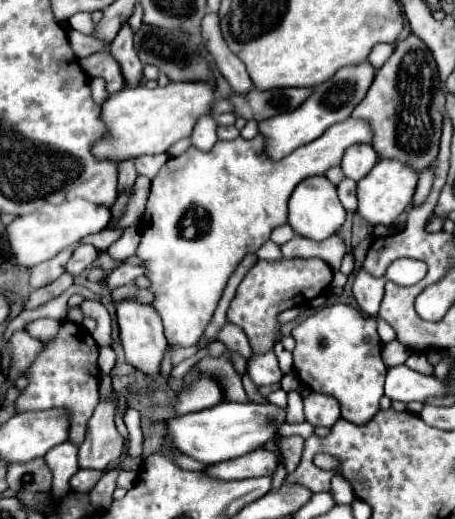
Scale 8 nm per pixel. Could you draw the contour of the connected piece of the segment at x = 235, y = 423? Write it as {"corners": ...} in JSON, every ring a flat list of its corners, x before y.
{"corners":[[219,402,211,408,167,420,167,436,171,438,173,446,185,456,199,460,203,464,215,464,257,450,259,446,277,436,275,428,283,422,285,410,279,410,273,404]]}

